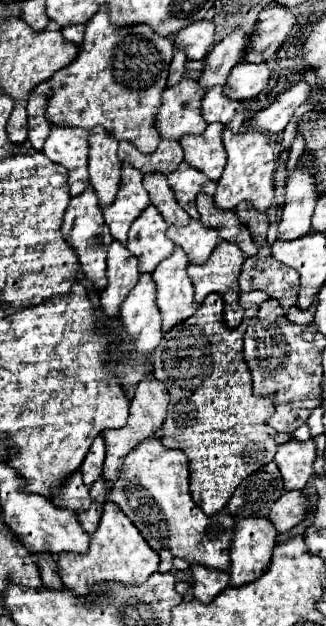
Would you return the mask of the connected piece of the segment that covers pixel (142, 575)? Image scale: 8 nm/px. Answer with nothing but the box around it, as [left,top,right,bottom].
[57,502,159,596]

